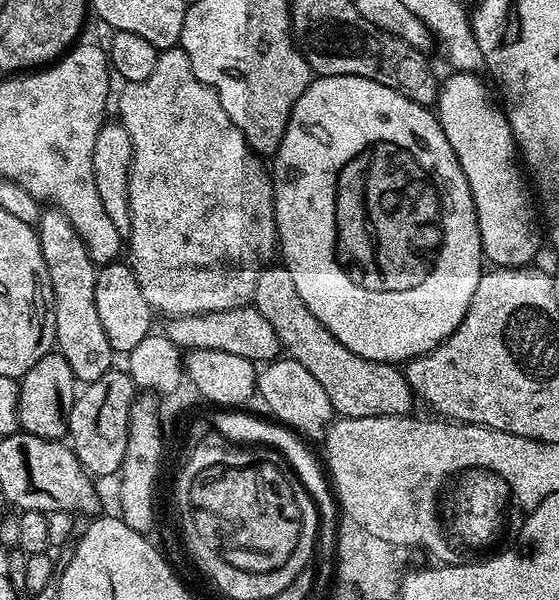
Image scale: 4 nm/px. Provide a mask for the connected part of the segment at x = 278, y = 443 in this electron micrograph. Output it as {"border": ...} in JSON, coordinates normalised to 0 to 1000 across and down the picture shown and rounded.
{"border":[[[386,683],[381,687],[386,688],[376,693],[376,713],[381,722],[386,718],[390,725],[403,727],[403,730],[394,730],[422,743],[485,743],[506,755],[522,778],[530,782],[530,792],[544,807],[544,815],[551,818],[555,830],[565,838],[569,878],[565,882],[564,938],[567,942],[572,938],[572,943],[569,942],[572,953],[576,950],[592,955],[597,947],[597,922],[601,917],[605,840],[590,818],[589,802],[583,798],[574,775],[571,780],[565,775],[564,763],[530,735],[535,732],[513,712],[503,710],[499,705],[485,703],[487,707],[478,707],[476,702],[463,700],[458,693],[442,693],[436,683]]]}

